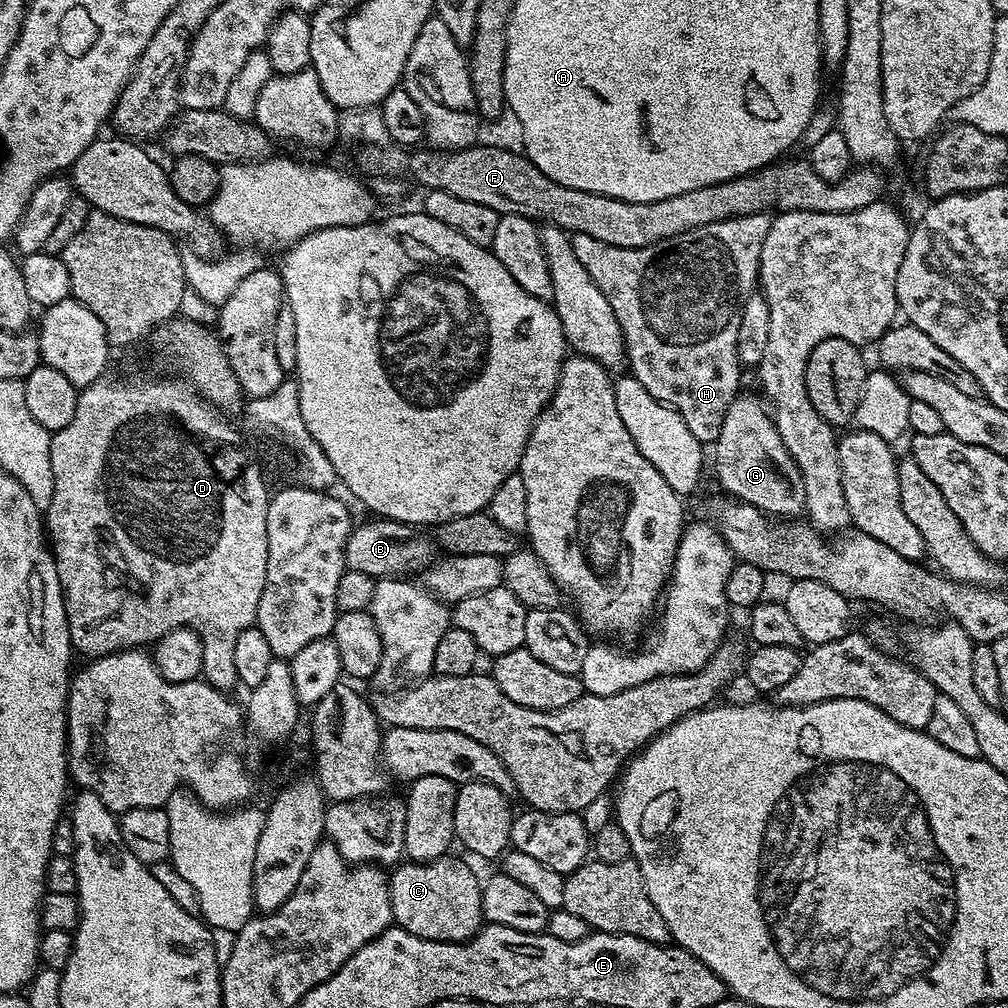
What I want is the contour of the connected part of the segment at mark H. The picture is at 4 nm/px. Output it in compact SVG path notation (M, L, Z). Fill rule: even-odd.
M768 212L735 216L722 222L710 222L686 234L666 238L641 248L623 248L598 242L590 234L572 236L574 254L586 266L586 274L594 278L598 290L614 310L622 330L626 364L631 376L654 398L663 400L686 422L686 427L701 446L715 445L722 434L722 418L730 410L730 402L741 391L738 358L738 322L742 322L744 300L753 291L760 270L762 242L770 230L773 217Z

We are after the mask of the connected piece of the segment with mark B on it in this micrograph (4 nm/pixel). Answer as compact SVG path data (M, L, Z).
M368 518L372 520L368 520L365 524L357 523L355 527L353 527L352 532L348 535L348 545L344 547L344 562L347 570L359 570L361 574L370 574L374 578L408 578L413 574L411 572L419 573L420 571L427 570L432 567L434 561L438 556L438 549L434 543L433 537L431 535L423 536L423 531L417 530L413 525L403 524L402 522L398 522L397 520L385 520L383 518Z

